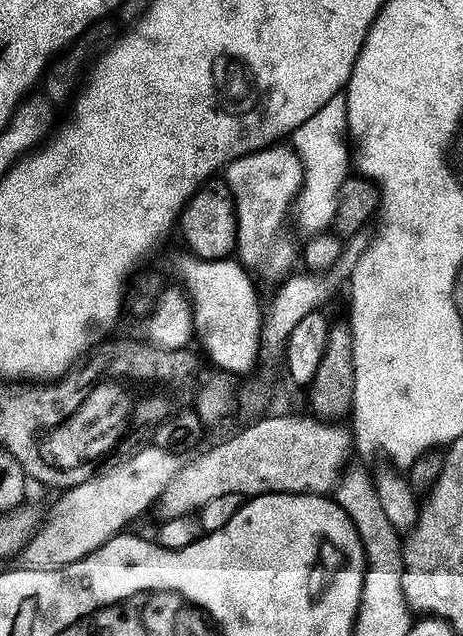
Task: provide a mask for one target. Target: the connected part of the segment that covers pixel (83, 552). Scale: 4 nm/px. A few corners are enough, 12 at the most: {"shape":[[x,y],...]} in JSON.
{"shape":[[158,445],[58,495],[29,570],[89,556],[153,506],[181,458]]}

